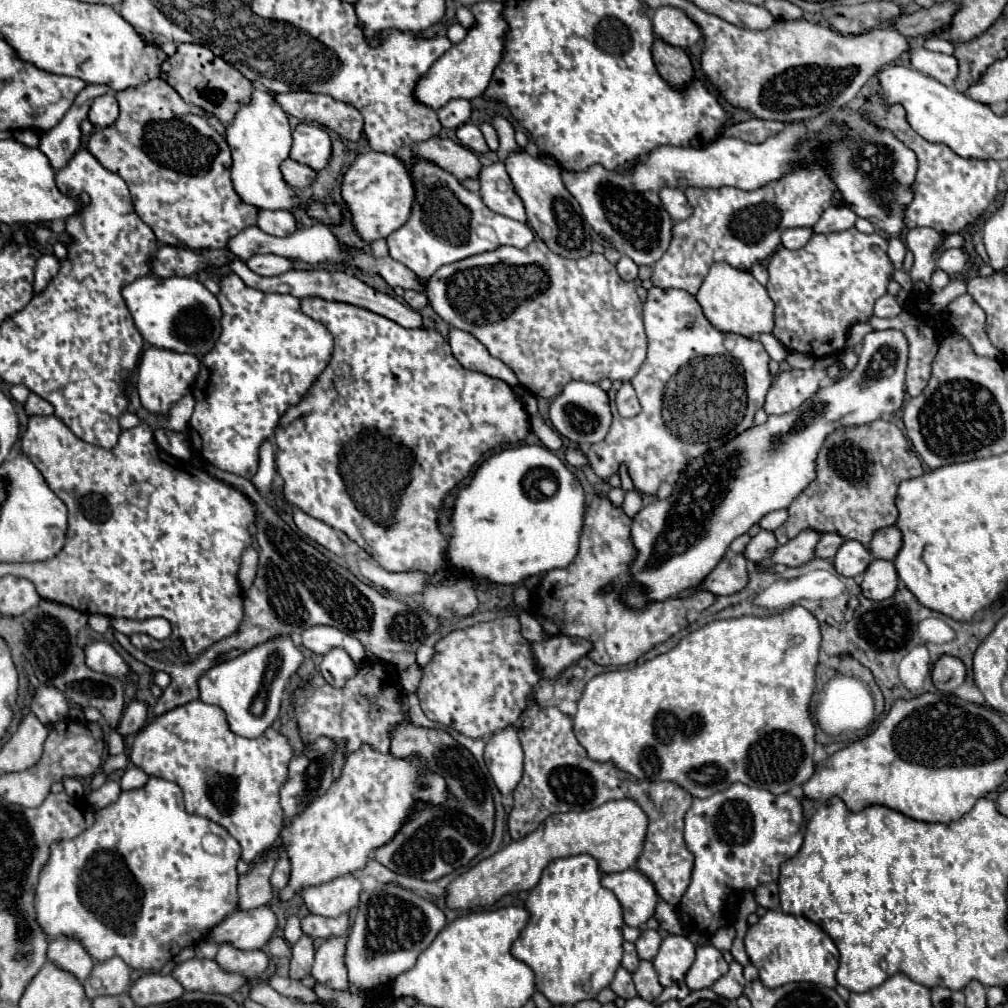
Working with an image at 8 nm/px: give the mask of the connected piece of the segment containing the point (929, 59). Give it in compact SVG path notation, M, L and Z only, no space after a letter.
M929 49L911 51L911 67L941 81L943 85L951 85L959 75L957 59L953 55L933 53Z

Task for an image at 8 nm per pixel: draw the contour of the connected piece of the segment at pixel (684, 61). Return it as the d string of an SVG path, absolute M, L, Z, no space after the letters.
M655 41L653 45L653 61L657 65L659 75L675 89L687 89L693 83L693 67L685 51L671 47L663 41Z

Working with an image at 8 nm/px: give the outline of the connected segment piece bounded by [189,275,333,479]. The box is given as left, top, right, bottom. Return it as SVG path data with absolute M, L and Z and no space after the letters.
M235 275L221 277L219 285L223 331L215 349L201 359L201 373L193 385L197 403L189 421L189 441L195 455L213 467L253 479L261 441L273 437L285 409L299 403L327 367L333 337L321 323L305 317L299 299L291 295L255 291Z

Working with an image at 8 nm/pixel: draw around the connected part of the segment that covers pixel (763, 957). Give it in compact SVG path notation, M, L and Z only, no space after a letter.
M767 911L755 925L747 929L745 947L751 963L759 969L763 985L769 989L791 981L809 981L825 987L835 987L835 971L839 965L839 951L831 937L813 921L783 911Z

